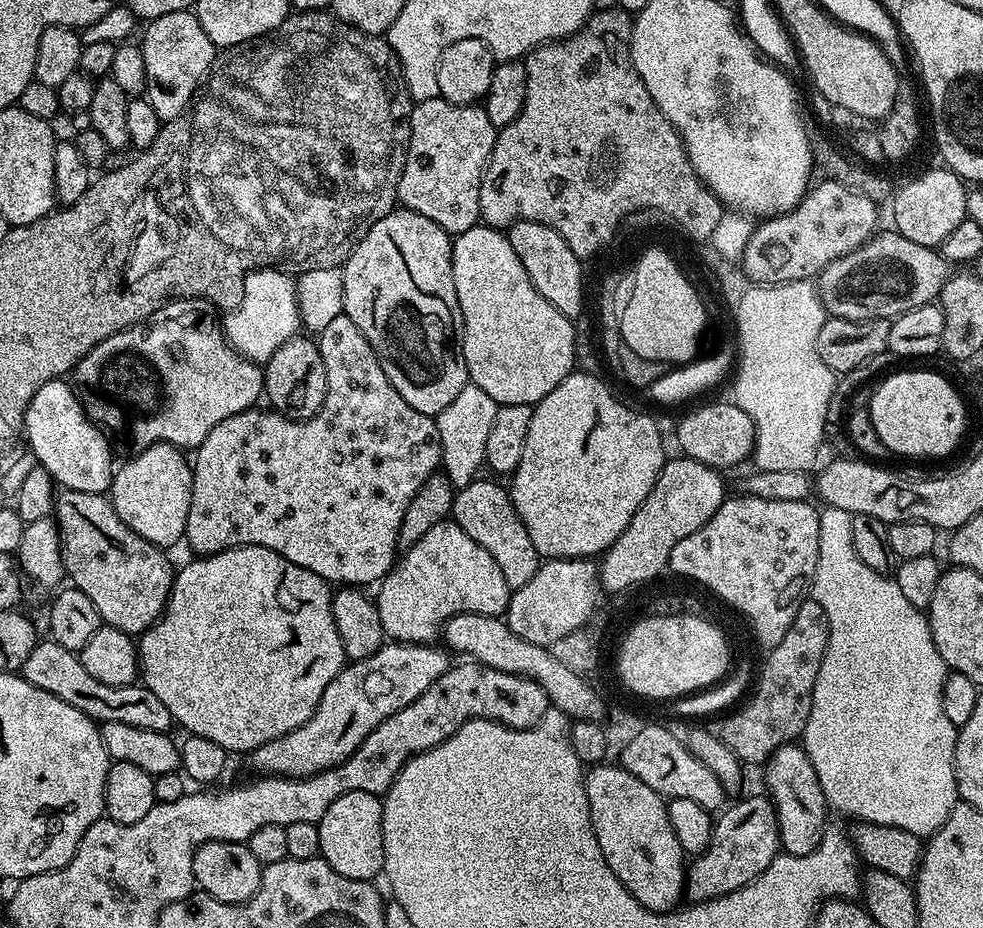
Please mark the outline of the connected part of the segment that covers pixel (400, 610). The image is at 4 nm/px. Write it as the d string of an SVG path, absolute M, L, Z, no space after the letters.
M449 518L438 522L438 526L430 526L414 546L403 549L402 555L393 564L384 579L379 581L375 589L374 599L378 618L382 618L382 630L389 641L401 644L432 644L441 635L443 626L454 614L477 612L487 616L503 617L508 611L510 589L506 578L502 578L502 570L498 570L498 562L462 530L455 520Z

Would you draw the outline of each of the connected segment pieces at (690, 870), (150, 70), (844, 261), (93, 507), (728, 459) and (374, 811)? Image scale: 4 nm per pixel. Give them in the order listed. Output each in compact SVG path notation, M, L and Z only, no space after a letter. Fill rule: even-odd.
M767 795L748 796L715 817L712 837L703 852L687 865L684 891L693 905L714 900L749 884L781 851L776 811Z
M195 11L162 14L162 18L147 21L144 40L140 44L146 58L148 87L146 98L154 106L154 114L162 122L178 118L188 109L201 84L204 83L218 55L217 45L202 30Z
M898 231L882 232L858 246L858 250L830 262L830 266L820 272L818 291L829 317L891 321L939 297L950 275L948 261L937 249L918 246L918 242L902 238Z
M57 491L54 519L60 527L60 557L67 579L94 602L107 627L143 630L160 619L174 575L165 549L134 534L118 518L111 499L99 492ZM108 552L116 552L112 560L108 560Z
M735 402L704 404L681 418L680 425L676 428L676 444L680 447L677 449L691 460L697 460L711 468L727 470L753 455L756 427L750 414L746 414L746 410L739 408Z
M354 790L334 798L320 819L320 856L338 874L355 880L375 881L384 871L381 797L374 792Z

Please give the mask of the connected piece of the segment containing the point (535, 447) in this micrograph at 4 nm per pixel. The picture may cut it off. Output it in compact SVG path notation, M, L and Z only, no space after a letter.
M584 370L573 371L572 375L567 376L554 390L550 390L550 394L546 394L546 398L539 400L532 409L530 430L526 430L526 446L522 446L522 462L518 462L516 471L510 476L510 495L514 510L518 510L518 518L522 518L526 534L530 534L530 542L534 542L534 550L541 558L578 560L596 558L607 552L610 545L626 530L626 526L630 526L630 518L634 518L634 514L650 494L664 465L666 453L659 426L646 413L627 408L602 381L600 376L588 376Z

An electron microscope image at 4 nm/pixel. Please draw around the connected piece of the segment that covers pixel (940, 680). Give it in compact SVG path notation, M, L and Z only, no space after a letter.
M825 507L820 512L820 529L818 530L818 562L816 563L816 579L812 581L811 591L814 599L826 610L828 619L828 645L822 658L822 666L818 670L818 678L814 682L814 694L808 721L804 727L802 747L814 770L818 774L818 782L828 800L828 807L833 813L841 812L844 816L856 816L857 821L865 824L881 824L898 830L906 830L921 838L931 837L948 821L949 814L958 803L956 790L956 737L958 729L942 714L942 686L949 674L949 667L944 663L942 654L938 654L938 646L932 637L932 627L928 625L927 615L921 609L910 606L902 590L898 590L895 579L883 572L870 570L866 562L858 558L852 545L852 513L837 508Z

